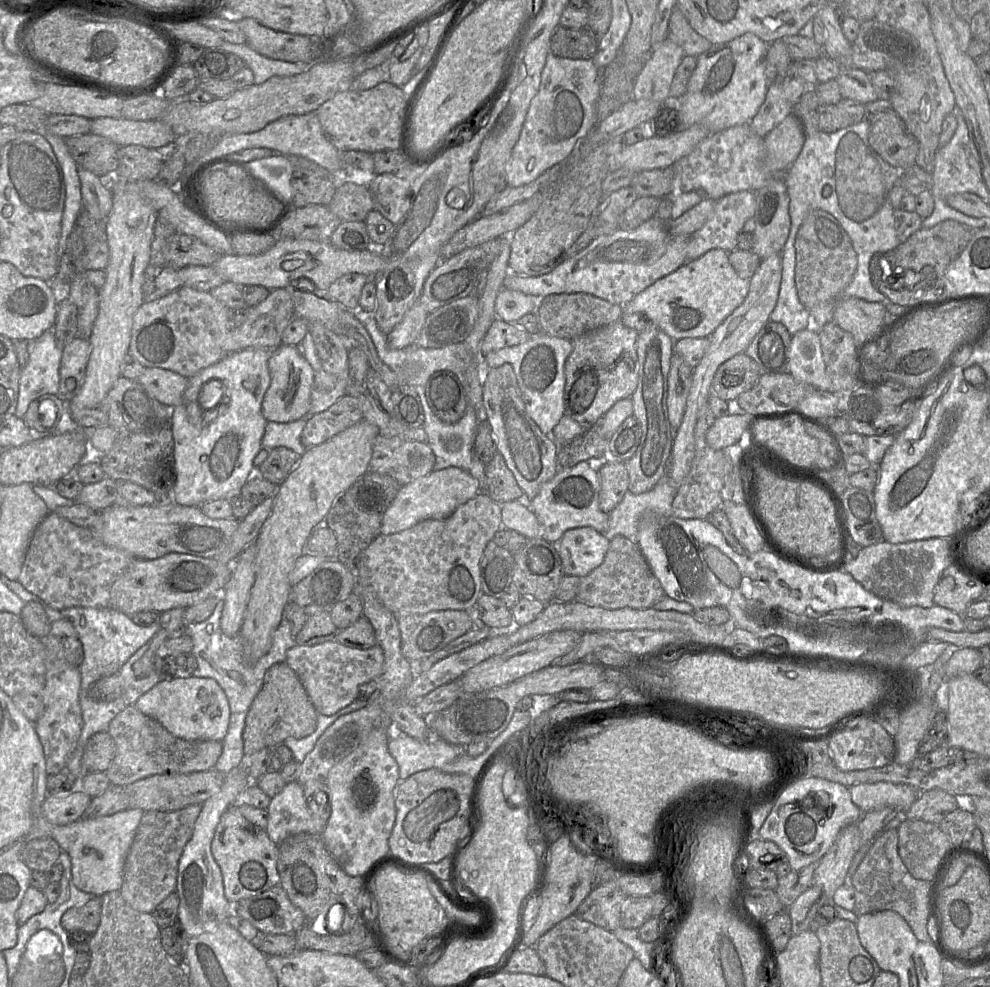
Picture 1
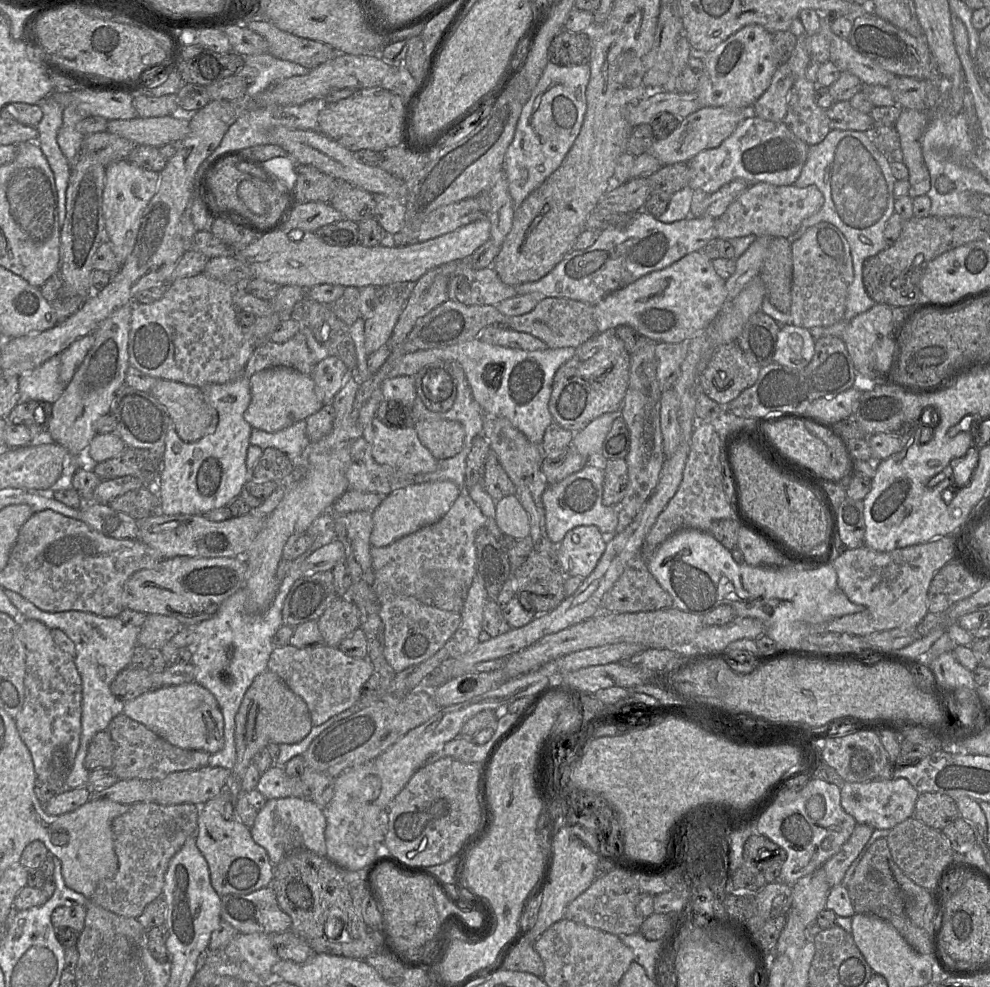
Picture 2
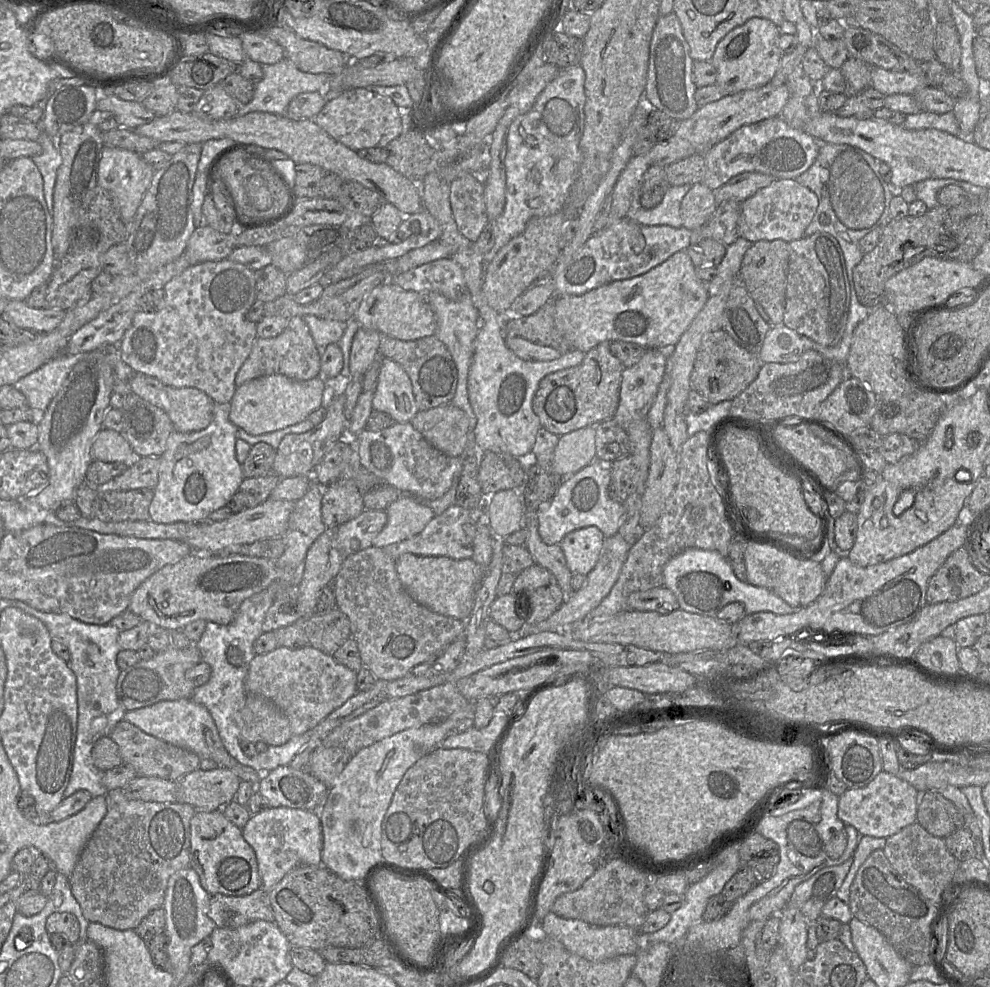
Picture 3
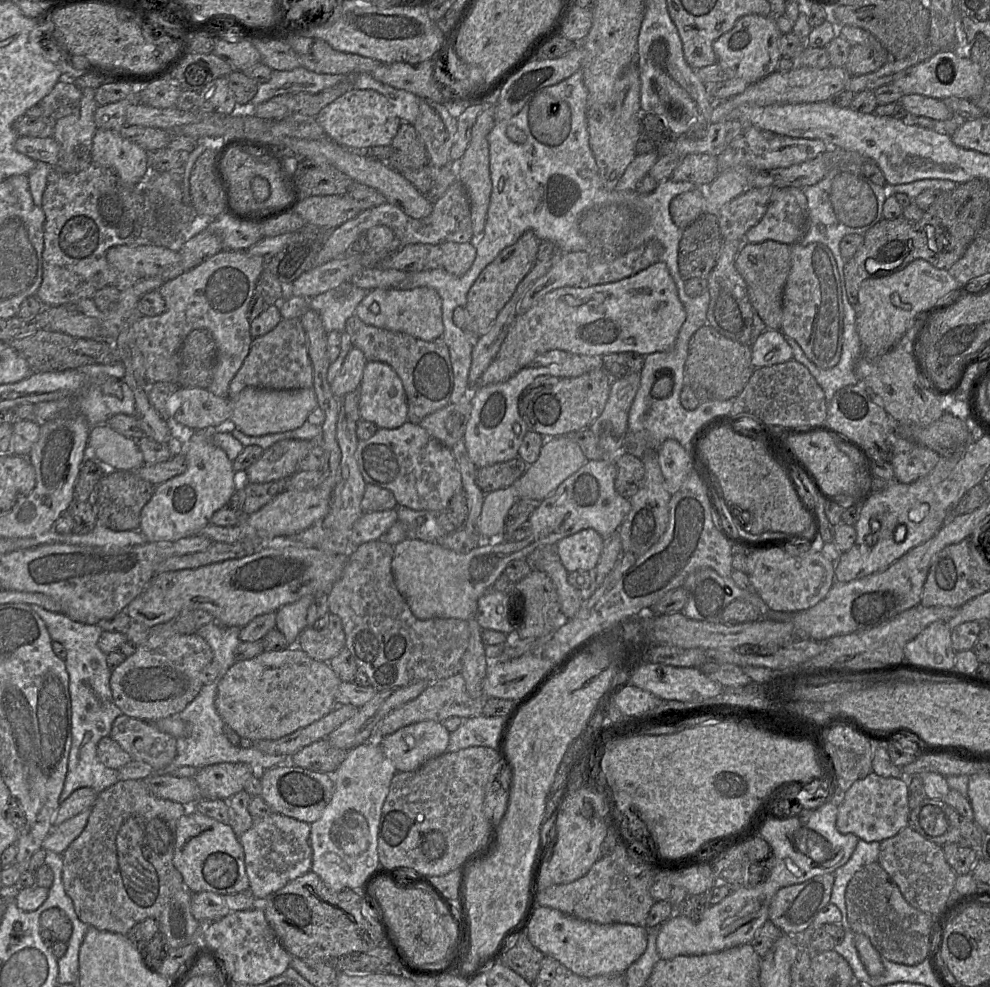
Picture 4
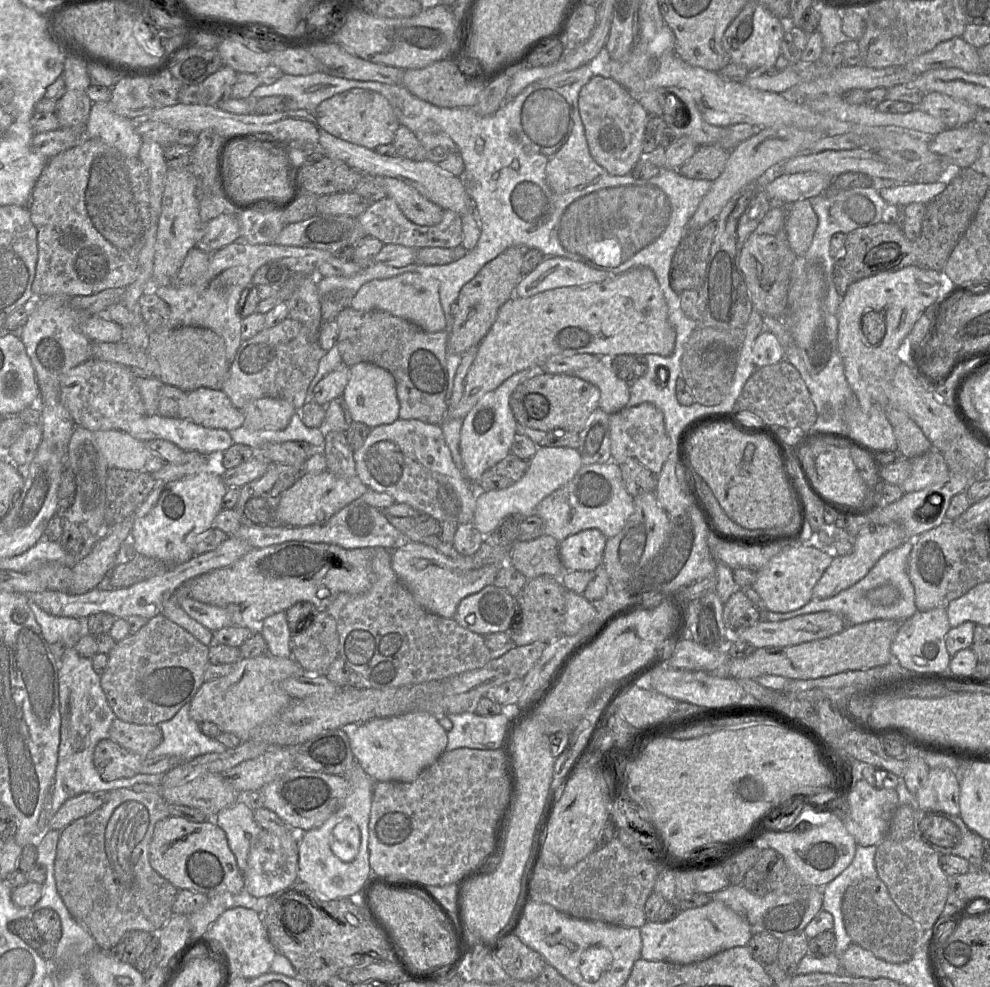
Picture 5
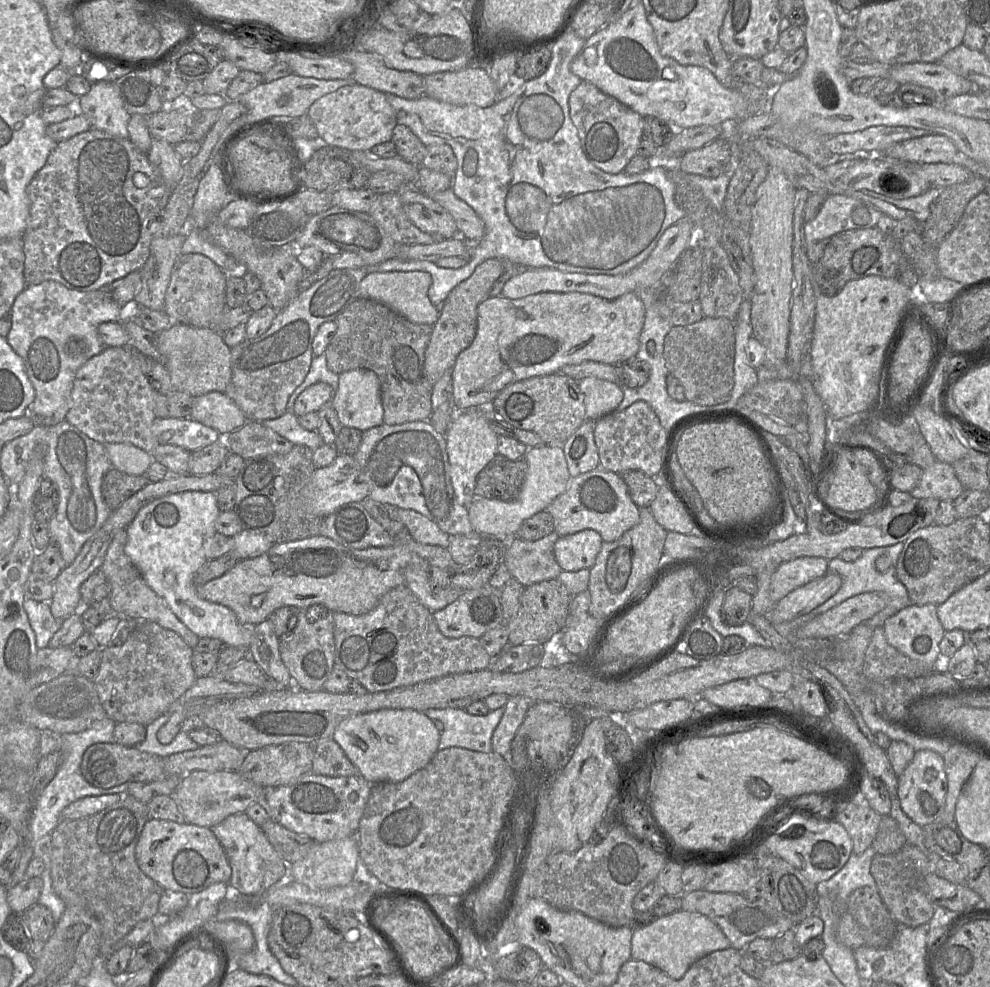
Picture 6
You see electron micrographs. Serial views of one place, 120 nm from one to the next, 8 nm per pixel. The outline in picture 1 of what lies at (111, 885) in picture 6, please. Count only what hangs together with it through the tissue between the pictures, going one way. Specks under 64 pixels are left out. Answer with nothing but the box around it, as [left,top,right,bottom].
[120,804,201,913]

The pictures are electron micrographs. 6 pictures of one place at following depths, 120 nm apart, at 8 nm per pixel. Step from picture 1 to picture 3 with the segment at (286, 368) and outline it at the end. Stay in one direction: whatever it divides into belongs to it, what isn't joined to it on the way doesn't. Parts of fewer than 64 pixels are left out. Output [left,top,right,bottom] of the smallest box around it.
[229,374,327,435]

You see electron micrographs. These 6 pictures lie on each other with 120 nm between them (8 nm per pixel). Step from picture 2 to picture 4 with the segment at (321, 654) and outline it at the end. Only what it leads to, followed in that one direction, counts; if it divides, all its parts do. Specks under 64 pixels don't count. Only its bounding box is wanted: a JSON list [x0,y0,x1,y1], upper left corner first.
[215,645,341,741]

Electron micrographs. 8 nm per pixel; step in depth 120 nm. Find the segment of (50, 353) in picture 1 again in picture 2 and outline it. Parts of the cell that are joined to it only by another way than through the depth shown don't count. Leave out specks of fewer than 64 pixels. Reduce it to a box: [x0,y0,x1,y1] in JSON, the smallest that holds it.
[19,355,66,403]

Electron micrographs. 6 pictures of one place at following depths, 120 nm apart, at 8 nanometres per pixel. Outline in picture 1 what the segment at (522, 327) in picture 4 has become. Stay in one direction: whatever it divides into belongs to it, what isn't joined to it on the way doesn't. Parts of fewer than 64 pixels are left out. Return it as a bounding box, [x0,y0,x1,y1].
[623,249,749,341]

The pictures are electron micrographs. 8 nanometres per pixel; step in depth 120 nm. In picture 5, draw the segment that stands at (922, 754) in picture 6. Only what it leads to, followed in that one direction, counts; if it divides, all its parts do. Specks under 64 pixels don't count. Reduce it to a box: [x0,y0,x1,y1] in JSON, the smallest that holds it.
[915,769,960,815]

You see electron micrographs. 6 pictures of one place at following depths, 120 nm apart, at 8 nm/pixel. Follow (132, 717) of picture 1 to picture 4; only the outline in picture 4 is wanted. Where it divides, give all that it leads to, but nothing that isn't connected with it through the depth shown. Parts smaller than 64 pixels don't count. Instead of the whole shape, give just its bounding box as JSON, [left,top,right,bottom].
[110,714,177,772]

